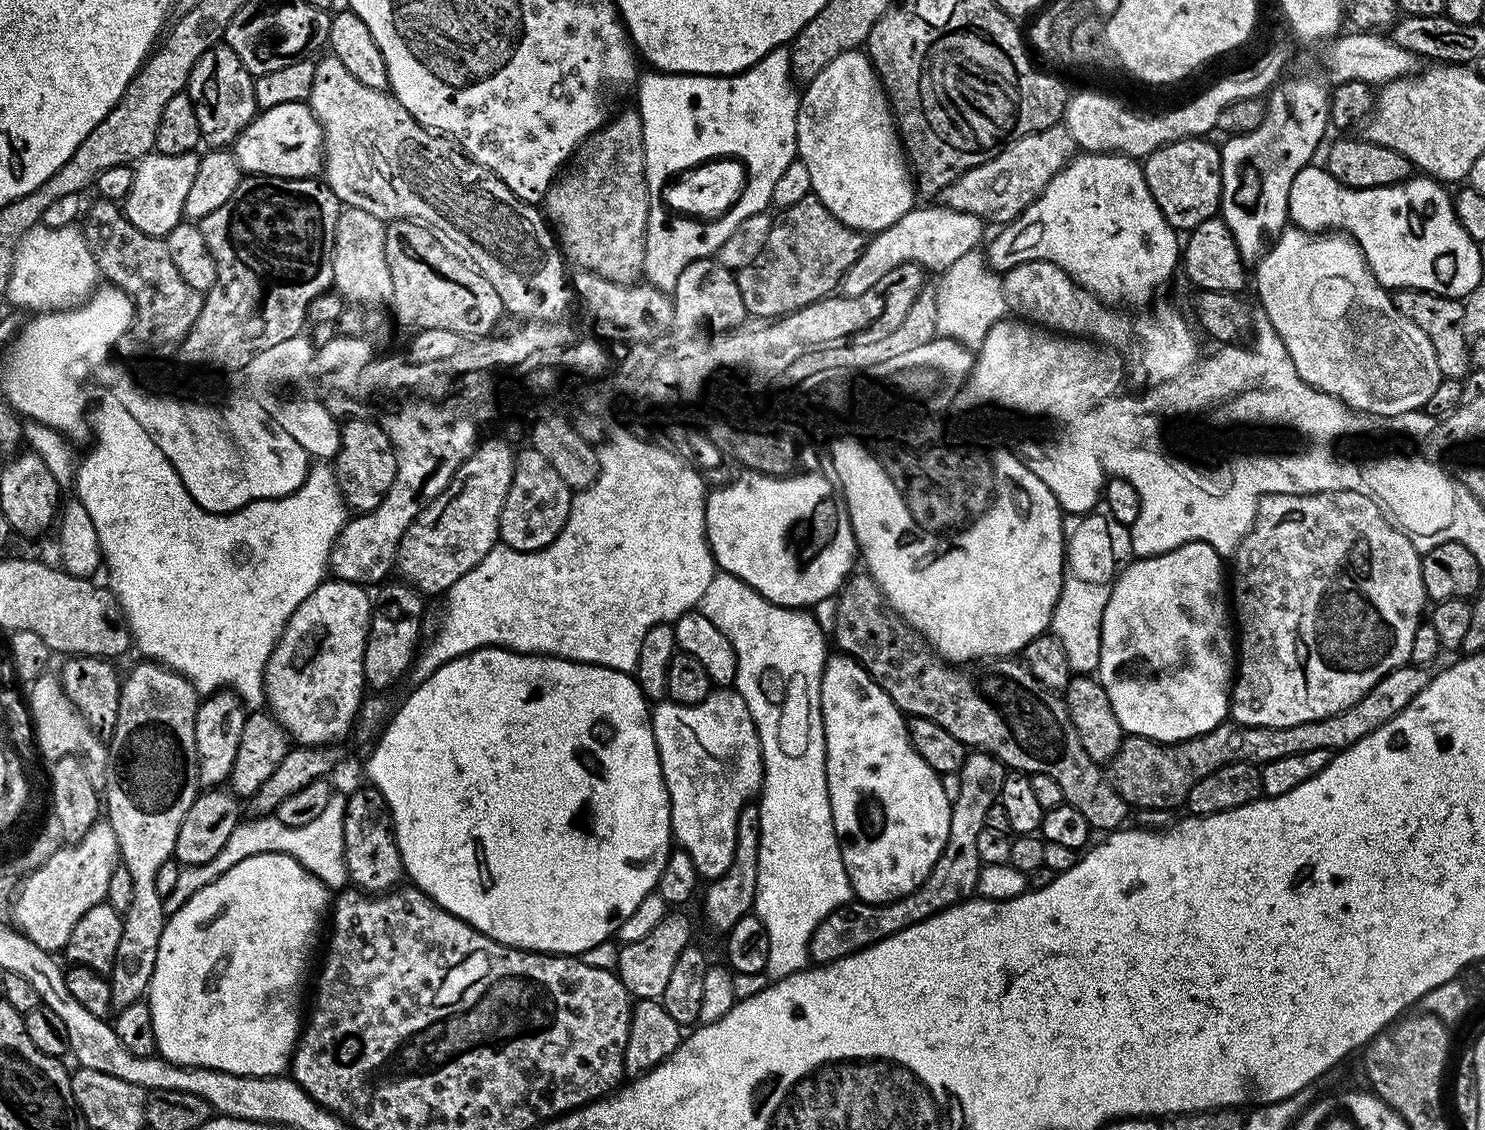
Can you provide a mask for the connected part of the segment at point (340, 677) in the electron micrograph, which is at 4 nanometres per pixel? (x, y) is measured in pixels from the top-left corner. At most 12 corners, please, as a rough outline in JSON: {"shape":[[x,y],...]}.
{"shape":[[325,579],[264,671],[297,745],[336,746],[366,695],[374,600]]}

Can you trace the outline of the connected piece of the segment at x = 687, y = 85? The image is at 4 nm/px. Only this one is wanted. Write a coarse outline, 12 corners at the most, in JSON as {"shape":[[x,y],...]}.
{"shape":[[648,70],[646,276],[675,289],[772,204],[801,93]]}

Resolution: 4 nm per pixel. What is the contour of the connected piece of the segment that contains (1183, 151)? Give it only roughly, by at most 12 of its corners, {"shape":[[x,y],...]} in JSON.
{"shape":[[1175,140],[1143,157],[1177,233],[1220,210],[1220,148]]}

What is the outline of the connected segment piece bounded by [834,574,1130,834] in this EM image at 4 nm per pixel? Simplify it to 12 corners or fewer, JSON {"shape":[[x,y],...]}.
{"shape":[[853,575],[837,649],[901,712],[1050,774],[1107,834],[1129,804],[1027,664],[941,660]]}

